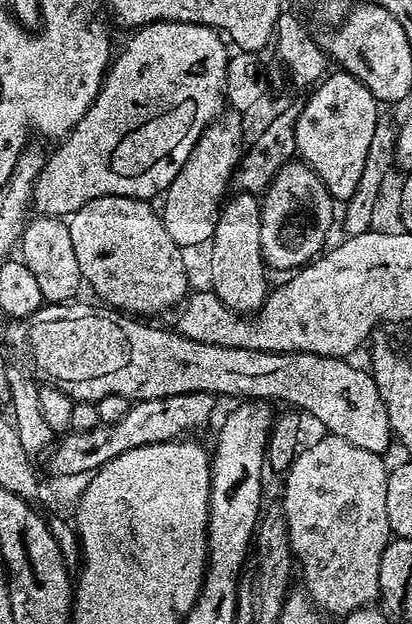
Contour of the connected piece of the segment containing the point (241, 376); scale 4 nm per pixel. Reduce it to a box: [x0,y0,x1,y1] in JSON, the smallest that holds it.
[25,302,392,454]

